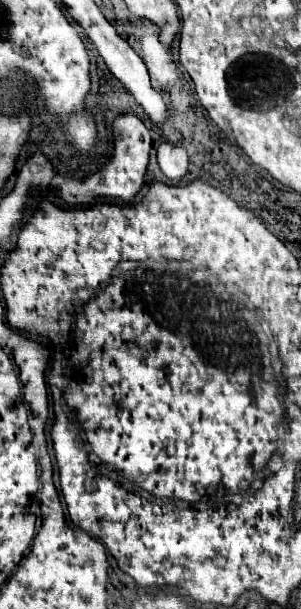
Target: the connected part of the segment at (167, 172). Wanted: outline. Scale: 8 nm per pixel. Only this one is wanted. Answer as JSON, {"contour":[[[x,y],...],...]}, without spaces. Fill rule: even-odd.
{"contour":[[[162,142],[158,146],[158,164],[164,176],[168,176],[172,182],[178,182],[188,172],[186,150],[172,146],[170,142]]]}

